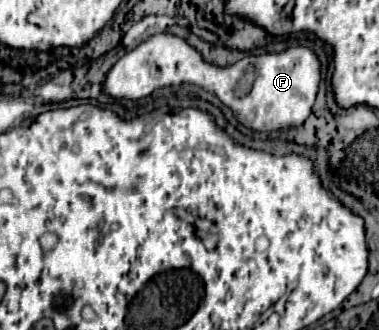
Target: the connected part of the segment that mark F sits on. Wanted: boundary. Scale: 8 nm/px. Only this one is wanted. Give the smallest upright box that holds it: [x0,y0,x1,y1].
[104,33,322,131]

